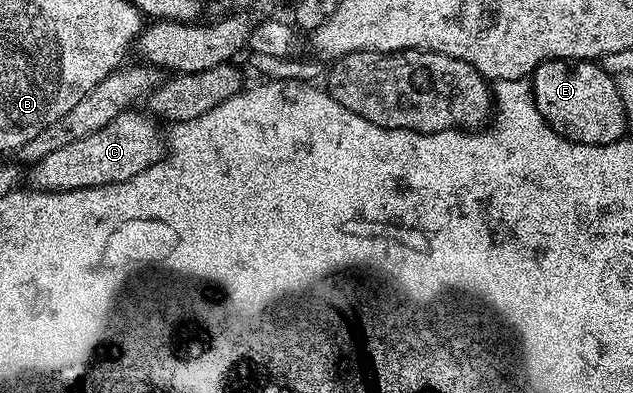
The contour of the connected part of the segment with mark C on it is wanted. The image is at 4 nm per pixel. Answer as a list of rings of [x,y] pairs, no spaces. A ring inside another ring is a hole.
[[[130,110],[119,114],[119,118],[111,118],[107,126],[95,130],[95,134],[87,134],[87,138],[79,138],[76,142],[70,142],[67,146],[62,146],[60,150],[55,150],[47,154],[47,158],[36,161],[33,168],[27,172],[29,180],[34,189],[43,192],[66,192],[67,190],[77,190],[79,188],[94,188],[103,184],[122,184],[147,170],[152,164],[159,163],[167,155],[167,140],[163,135],[162,125],[148,111]]]

